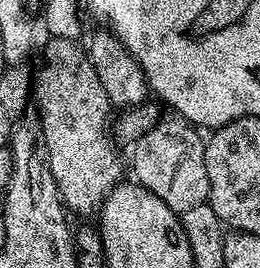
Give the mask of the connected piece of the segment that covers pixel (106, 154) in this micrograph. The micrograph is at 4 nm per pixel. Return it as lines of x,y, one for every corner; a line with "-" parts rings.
51,37
48,42
43,49
44,65
40,67
39,77
37,73
37,82
33,87
34,100
36,97
39,103
38,124
41,126
41,145
45,150
45,160
57,183
64,206
72,214
94,214
115,186
124,180
123,161
119,158
120,146
113,136
113,106
105,95
105,87
101,87
101,79
97,79
97,71
93,71
88,50
84,46
82,49
78,40

